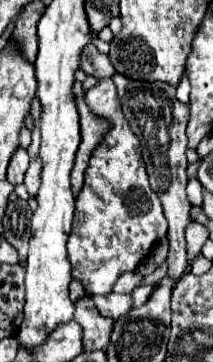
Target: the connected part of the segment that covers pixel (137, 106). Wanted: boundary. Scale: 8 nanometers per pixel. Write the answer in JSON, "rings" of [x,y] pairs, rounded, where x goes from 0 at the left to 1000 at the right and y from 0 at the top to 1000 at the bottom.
{"rings":[[[568,204],[531,210],[531,227],[559,249],[559,282],[577,315],[624,359],[624,370],[662,387],[671,442],[700,481],[700,508],[718,530],[746,541],[765,564],[775,602],[793,613],[793,707],[784,707],[784,762],[812,779],[840,779],[878,751],[878,685],[869,685],[869,630],[897,613],[897,558],[878,547],[878,331],[887,331],[887,287],[859,287],[822,265],[822,243],[784,227],[653,227],[606,221]]]}

